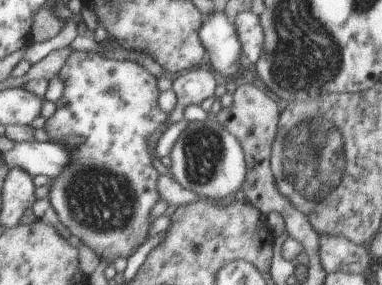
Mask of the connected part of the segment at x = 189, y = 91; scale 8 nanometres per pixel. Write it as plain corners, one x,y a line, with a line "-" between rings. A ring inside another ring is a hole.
209,66
190,69
173,81
174,94
177,96
177,107
172,111
165,123
168,126
182,121
183,111
188,104
201,104
204,99
215,96
218,76

